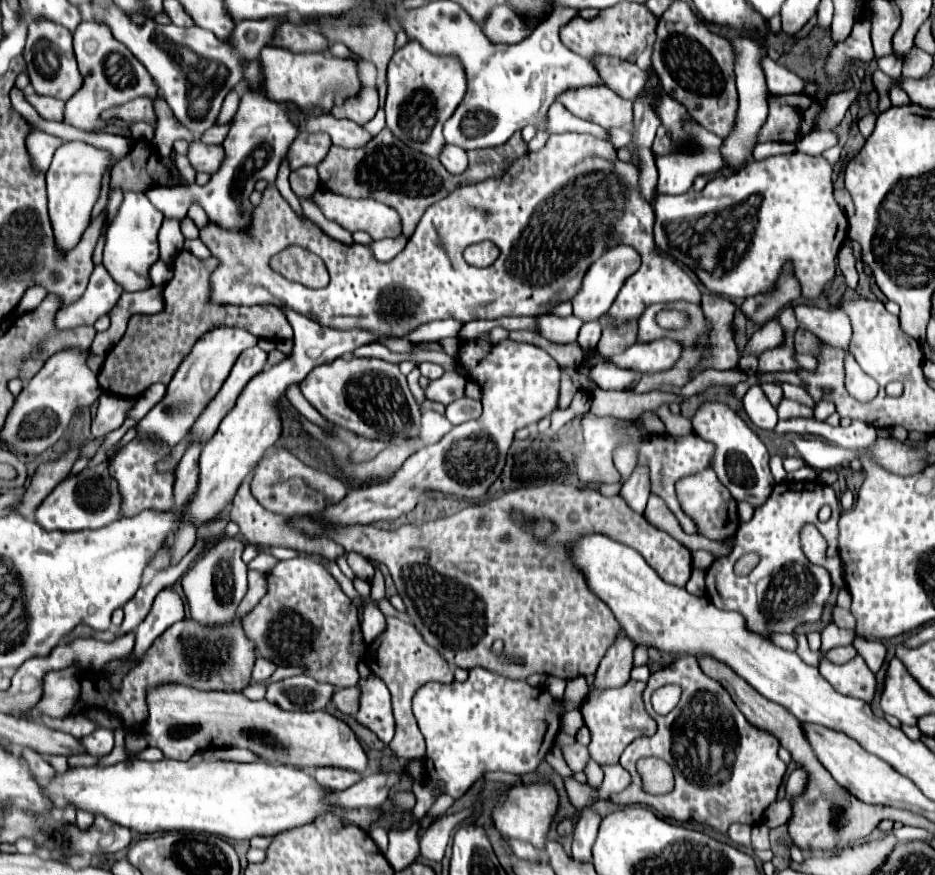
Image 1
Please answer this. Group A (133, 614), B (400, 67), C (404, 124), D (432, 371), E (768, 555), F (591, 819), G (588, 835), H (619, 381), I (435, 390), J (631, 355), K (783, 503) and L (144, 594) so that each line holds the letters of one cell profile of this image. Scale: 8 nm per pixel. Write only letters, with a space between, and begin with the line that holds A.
A L
B C
D
E K
F G
H
I
J

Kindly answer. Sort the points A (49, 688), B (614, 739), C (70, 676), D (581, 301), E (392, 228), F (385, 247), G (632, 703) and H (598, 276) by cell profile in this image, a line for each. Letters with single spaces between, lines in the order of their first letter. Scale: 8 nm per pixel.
A C
B G
D H
E
F

